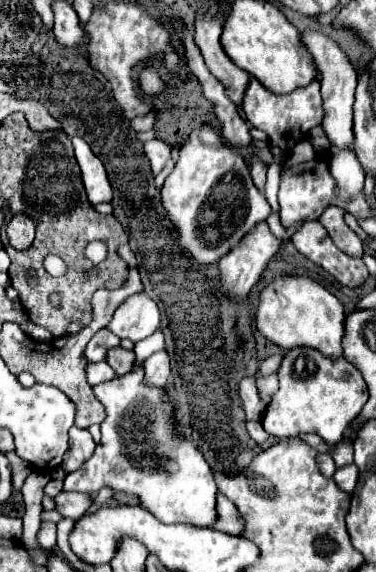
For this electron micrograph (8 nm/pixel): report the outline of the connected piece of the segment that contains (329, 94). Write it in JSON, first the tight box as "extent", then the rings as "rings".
{"extent":[303,33,357,151],"rings":[[[303,33],[303,37],[321,71],[321,97],[323,97],[323,111],[325,111],[321,127],[333,147],[351,151],[351,145],[355,141],[351,125],[353,125],[353,95],[355,95],[355,87],[357,87],[357,73],[353,71],[353,67],[349,65],[347,57],[341,53],[341,49],[329,37],[325,37],[321,33]]]}

